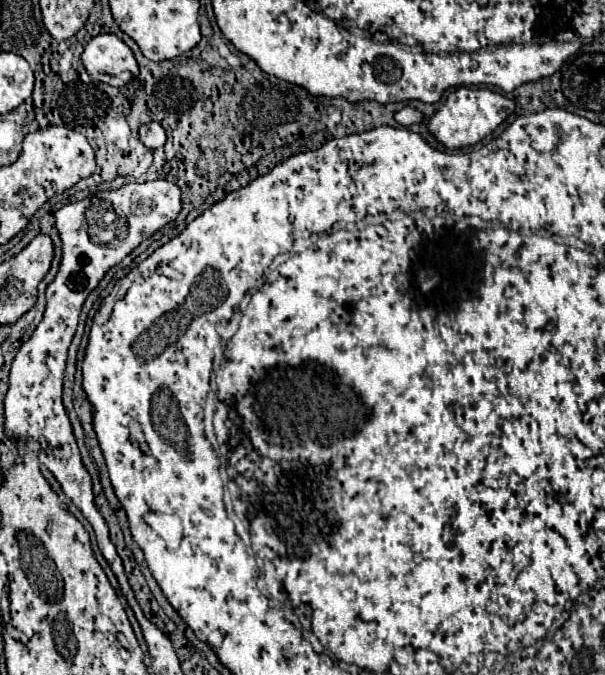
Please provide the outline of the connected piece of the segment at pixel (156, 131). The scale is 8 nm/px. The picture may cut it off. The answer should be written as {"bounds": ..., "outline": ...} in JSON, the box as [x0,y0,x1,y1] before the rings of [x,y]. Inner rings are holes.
{"bounds":[140,121,166,149],"outline":[[[150,121],[146,125],[140,127],[140,141],[148,147],[148,149],[158,149],[166,143],[166,133],[162,129],[160,123]]]}

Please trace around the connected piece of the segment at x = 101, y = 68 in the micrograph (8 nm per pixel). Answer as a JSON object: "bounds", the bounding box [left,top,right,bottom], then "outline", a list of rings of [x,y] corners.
{"bounds":[82,35,138,87],"outline":[[[116,35],[94,37],[82,53],[82,63],[94,81],[114,87],[124,87],[130,79],[138,77],[134,53]]]}

